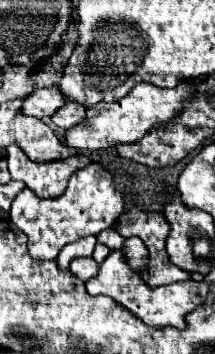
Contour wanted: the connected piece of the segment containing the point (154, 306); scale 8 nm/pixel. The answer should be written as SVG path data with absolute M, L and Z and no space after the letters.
M121 251L109 253L109 257L99 265L99 273L93 279L89 279L85 285L91 295L109 295L119 305L129 309L133 315L137 315L145 323L151 323L157 327L171 325L177 329L185 329L187 327L185 317L193 311L191 309L191 293L193 293L191 292L191 283L171 283L165 287L151 289L145 283L141 283L141 279L127 267Z

